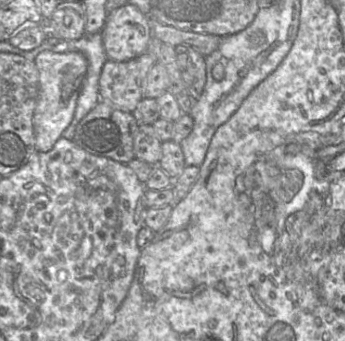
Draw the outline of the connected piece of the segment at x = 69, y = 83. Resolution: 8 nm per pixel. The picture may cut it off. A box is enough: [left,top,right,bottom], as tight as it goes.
[33,50,88,152]

